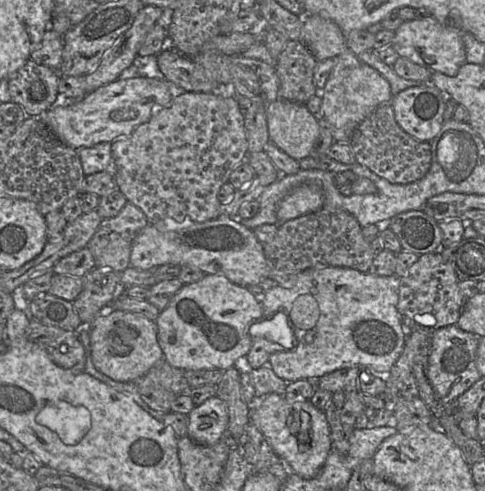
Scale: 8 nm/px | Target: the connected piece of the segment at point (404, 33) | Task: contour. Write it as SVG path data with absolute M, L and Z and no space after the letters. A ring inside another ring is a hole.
M431 15L404 21L395 30L391 46L400 57L407 58L431 72L441 72L447 76L455 76L459 68L466 62L461 30L441 24Z

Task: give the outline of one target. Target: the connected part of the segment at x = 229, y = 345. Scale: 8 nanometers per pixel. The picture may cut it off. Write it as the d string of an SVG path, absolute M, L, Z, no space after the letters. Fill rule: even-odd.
M206 274L201 280L184 284L155 320L158 343L164 359L175 368L225 371L245 362L251 349L249 328L263 317L260 298L244 286L231 282L223 274Z

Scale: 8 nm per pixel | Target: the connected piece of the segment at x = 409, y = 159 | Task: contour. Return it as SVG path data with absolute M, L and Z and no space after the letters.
M390 102L378 106L353 131L348 144L356 162L390 183L407 184L425 176L431 166L431 146L403 131L397 124Z

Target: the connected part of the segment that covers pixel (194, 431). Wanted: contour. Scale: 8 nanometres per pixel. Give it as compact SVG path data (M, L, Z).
M210 397L188 414L188 437L194 442L213 446L228 426L228 410L222 399Z

